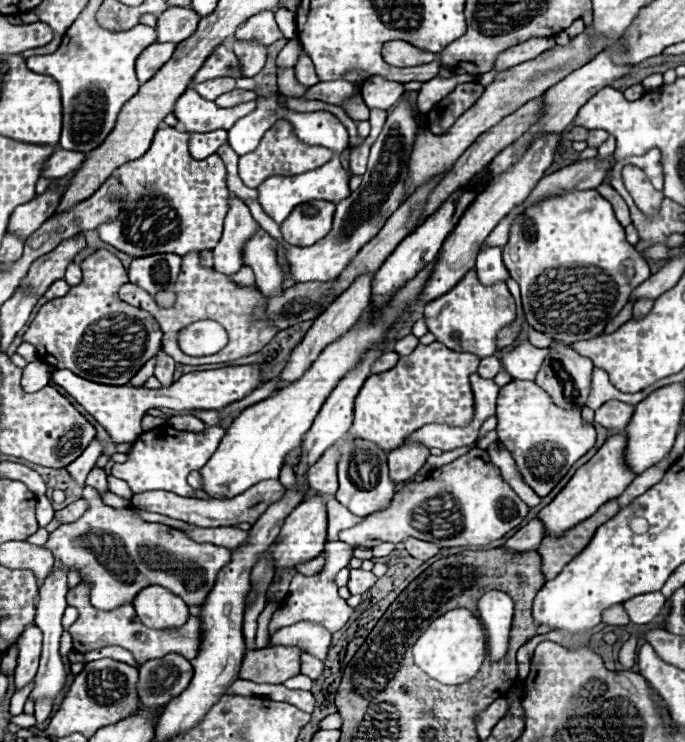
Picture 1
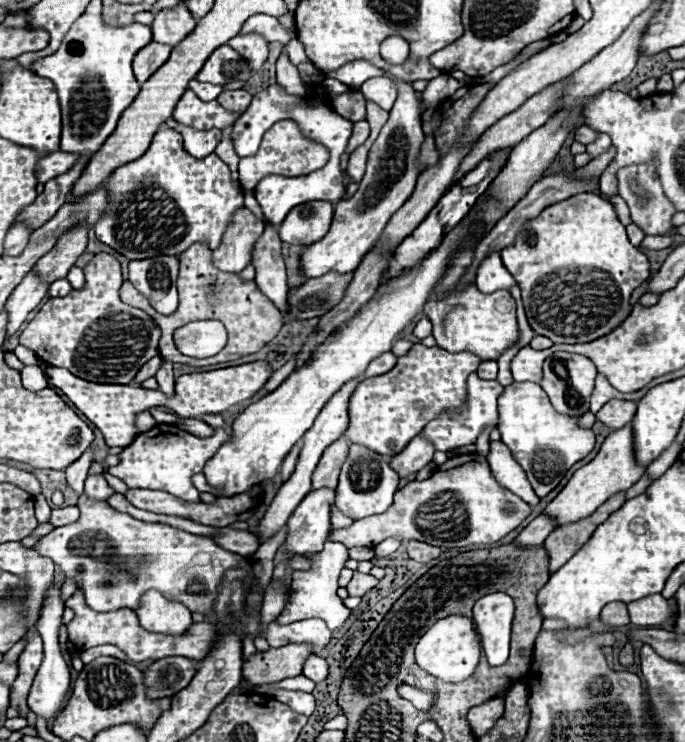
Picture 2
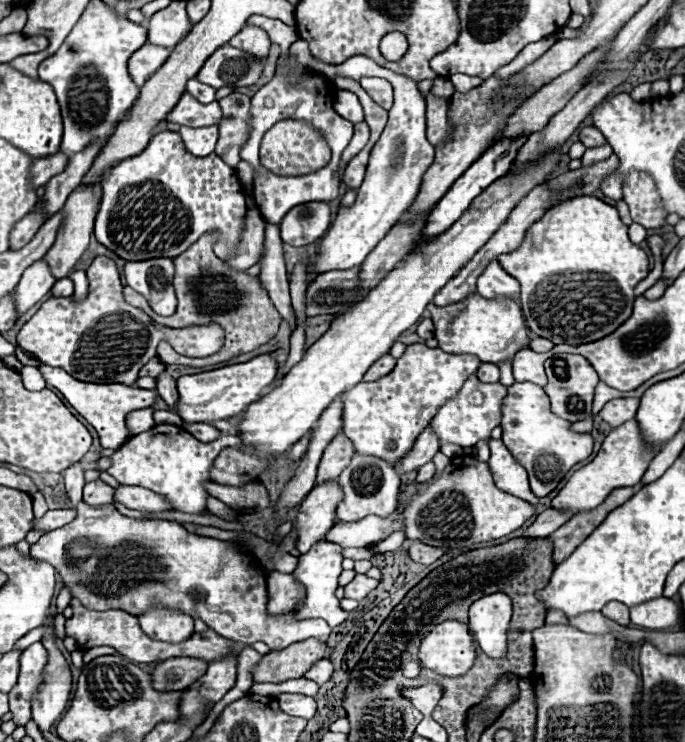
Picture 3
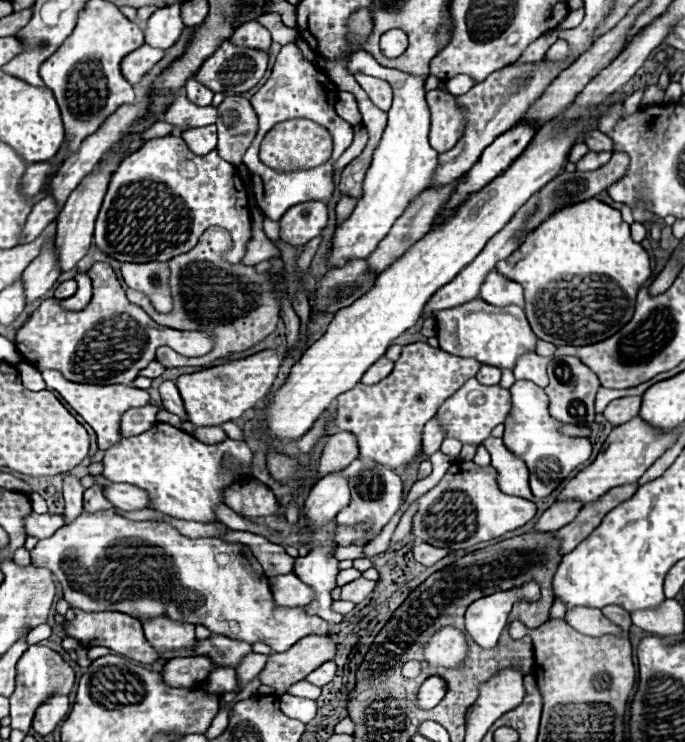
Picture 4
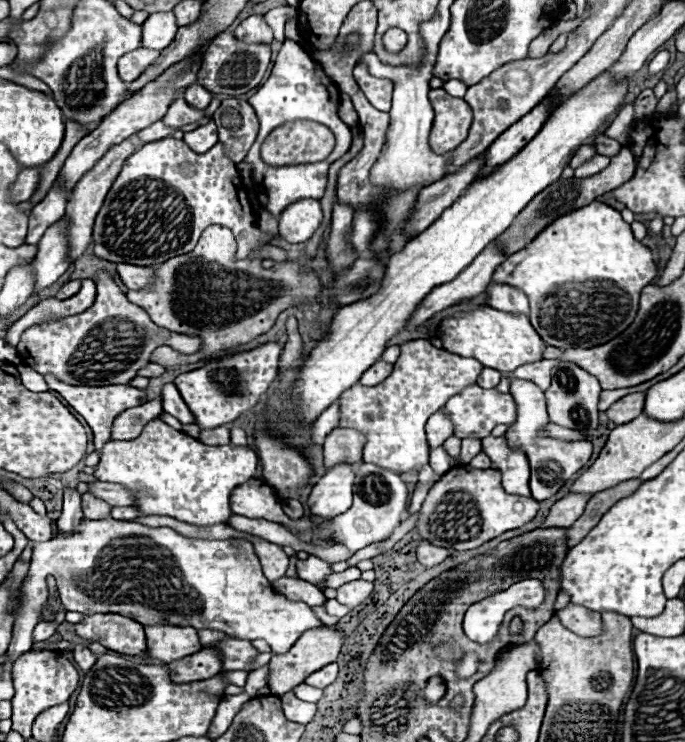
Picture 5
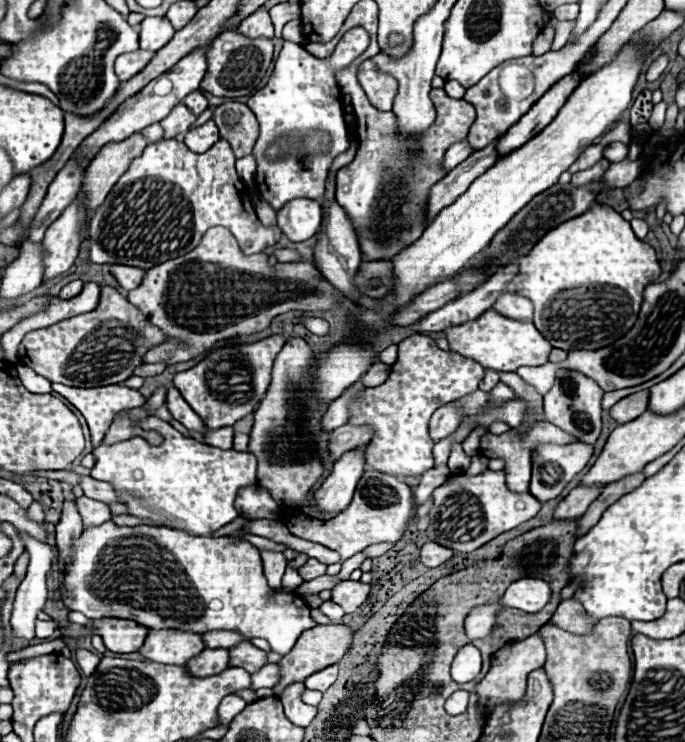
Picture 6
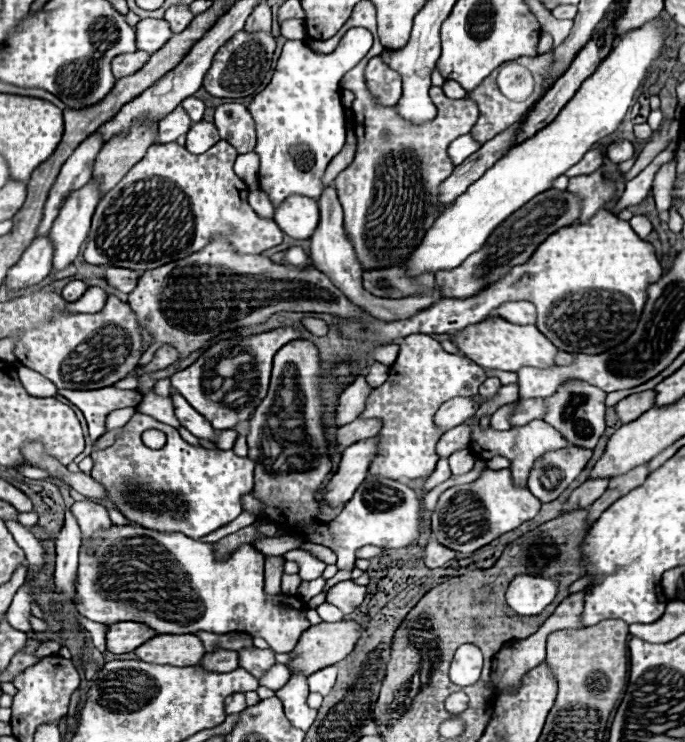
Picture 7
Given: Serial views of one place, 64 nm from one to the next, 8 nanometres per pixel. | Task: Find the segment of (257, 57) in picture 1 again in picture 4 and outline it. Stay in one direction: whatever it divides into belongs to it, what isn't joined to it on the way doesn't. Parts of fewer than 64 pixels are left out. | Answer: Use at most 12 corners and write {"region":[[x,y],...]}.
{"region":[[256,20],[236,28],[230,42],[266,52],[270,32]]}

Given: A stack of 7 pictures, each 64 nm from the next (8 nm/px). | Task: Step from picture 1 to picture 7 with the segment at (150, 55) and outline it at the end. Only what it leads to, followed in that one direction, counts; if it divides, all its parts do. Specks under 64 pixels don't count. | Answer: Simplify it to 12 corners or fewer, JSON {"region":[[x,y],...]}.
{"region":[[142,50],[120,54],[112,60],[116,78],[138,72],[150,54]]}

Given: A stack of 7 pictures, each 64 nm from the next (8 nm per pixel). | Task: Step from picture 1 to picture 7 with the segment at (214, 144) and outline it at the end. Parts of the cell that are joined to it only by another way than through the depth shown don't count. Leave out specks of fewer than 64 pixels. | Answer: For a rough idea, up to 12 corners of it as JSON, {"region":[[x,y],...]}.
{"region":[[198,122],[186,134],[186,148],[204,154],[220,140],[212,122]]}

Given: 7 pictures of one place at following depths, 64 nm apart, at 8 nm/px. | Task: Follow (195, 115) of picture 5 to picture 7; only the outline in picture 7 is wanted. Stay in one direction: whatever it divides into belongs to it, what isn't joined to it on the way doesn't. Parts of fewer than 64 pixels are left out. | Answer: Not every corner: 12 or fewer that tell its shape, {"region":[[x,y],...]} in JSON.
{"region":[[182,106],[158,122],[158,142],[174,142],[192,126]]}

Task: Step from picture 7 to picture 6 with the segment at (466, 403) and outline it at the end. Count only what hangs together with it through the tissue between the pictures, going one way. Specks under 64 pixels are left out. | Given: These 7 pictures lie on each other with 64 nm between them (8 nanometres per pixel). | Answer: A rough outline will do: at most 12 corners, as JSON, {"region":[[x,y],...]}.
{"region":[[454,402],[430,418],[430,438],[440,442],[460,426],[462,412]]}

